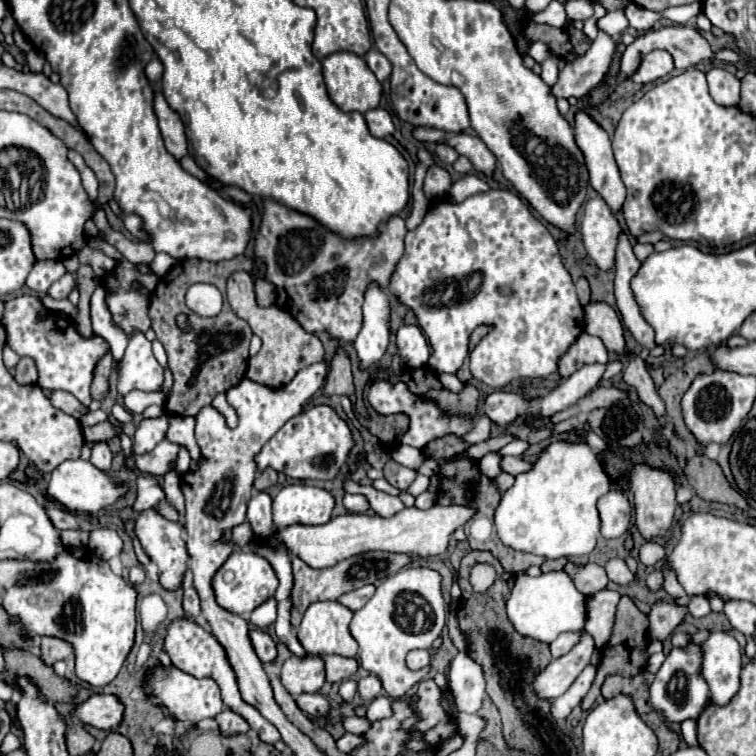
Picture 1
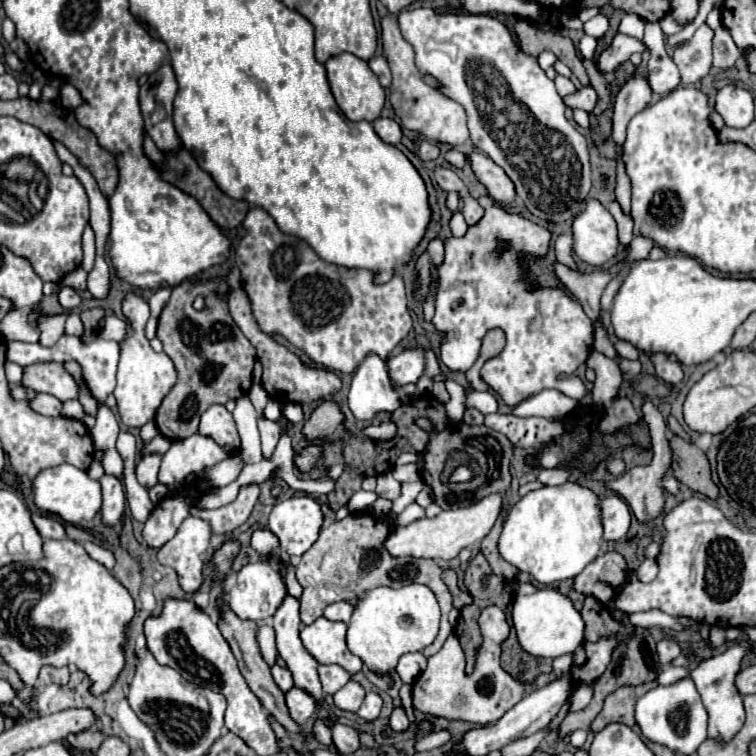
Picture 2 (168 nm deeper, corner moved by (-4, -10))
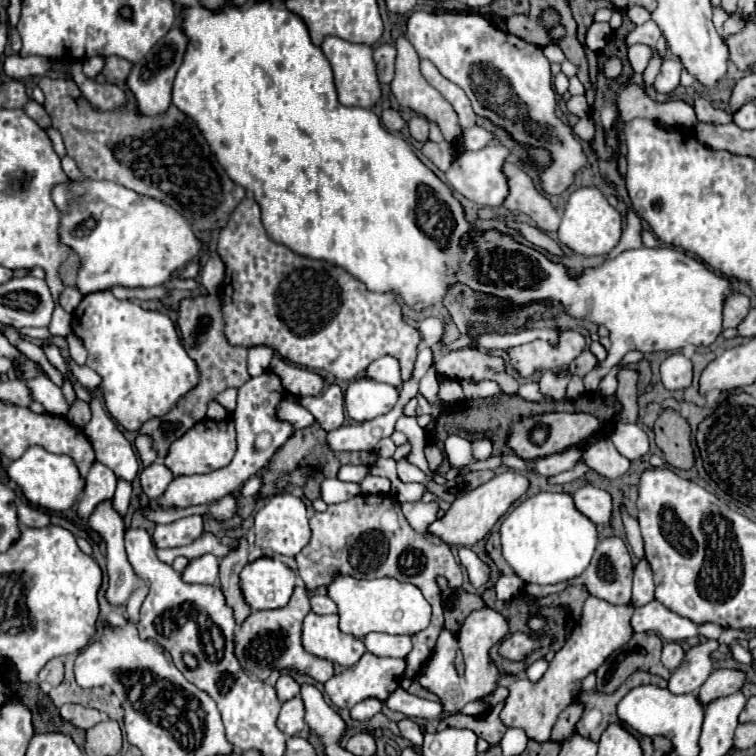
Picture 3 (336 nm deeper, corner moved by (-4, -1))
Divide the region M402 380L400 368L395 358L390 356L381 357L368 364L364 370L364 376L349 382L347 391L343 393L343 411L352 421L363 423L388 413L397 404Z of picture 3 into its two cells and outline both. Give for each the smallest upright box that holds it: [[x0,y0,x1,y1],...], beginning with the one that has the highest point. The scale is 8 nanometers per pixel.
[[364,356,401,386],[343,376,400,423]]

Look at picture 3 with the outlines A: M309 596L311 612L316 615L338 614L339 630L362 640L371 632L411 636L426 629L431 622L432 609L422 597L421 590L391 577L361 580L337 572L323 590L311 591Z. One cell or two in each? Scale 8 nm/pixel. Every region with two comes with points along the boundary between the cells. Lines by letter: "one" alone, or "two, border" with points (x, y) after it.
A: two, border (322, 590), (336, 606), (338, 613)

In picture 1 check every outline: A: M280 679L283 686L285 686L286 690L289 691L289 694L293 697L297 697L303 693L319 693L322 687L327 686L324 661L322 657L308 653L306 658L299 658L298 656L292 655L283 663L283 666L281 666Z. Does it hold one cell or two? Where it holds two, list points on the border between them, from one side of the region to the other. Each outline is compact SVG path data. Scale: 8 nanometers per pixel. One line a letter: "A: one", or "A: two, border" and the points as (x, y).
A: one

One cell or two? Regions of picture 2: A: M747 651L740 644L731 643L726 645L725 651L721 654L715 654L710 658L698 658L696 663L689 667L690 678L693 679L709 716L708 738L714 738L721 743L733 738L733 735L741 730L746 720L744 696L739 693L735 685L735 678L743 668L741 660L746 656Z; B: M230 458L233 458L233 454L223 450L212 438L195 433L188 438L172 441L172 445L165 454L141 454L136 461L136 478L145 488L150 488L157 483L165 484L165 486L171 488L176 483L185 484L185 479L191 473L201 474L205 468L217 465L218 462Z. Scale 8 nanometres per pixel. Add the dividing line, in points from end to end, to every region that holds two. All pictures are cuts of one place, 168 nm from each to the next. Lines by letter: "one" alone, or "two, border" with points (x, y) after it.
A: one
B: two, border (162, 454), (157, 473), (158, 482)

